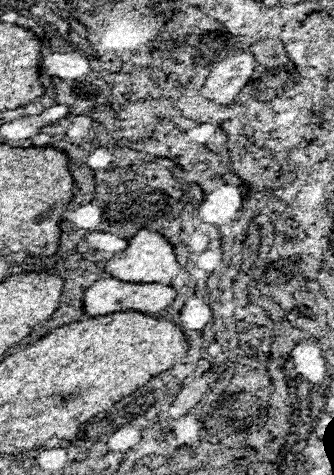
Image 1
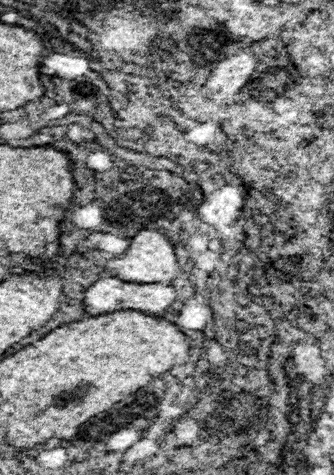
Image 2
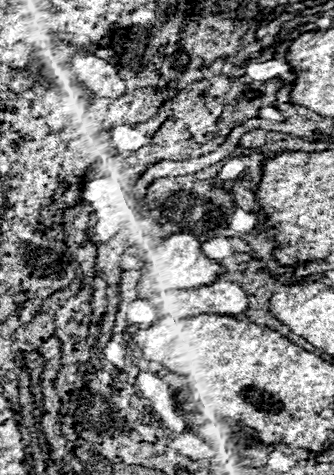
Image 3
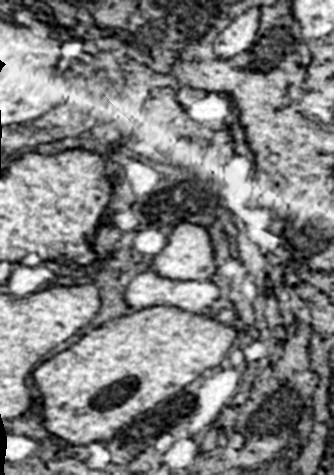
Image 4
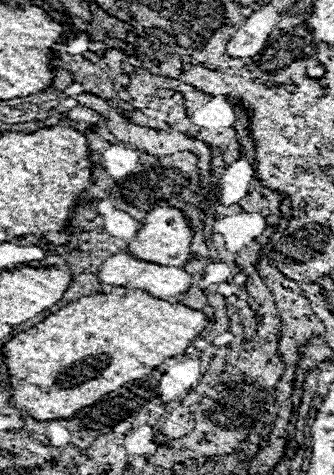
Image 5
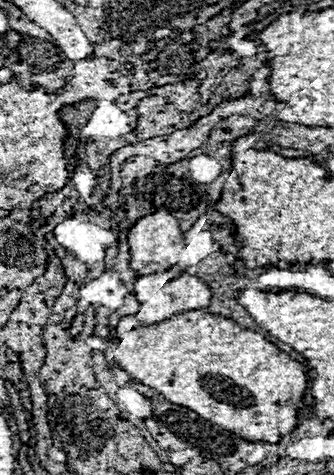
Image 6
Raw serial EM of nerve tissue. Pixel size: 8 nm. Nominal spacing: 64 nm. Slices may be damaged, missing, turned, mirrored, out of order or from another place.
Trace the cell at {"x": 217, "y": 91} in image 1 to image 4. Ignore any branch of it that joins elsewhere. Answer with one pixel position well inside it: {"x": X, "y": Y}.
{"x": 242, "y": 34}

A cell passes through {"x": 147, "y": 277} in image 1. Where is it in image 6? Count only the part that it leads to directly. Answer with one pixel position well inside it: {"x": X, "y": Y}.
{"x": 154, "y": 242}

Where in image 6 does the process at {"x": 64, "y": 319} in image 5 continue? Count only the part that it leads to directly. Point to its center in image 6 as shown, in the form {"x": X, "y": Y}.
{"x": 235, "y": 378}

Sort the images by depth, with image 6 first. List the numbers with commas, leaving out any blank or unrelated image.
6, 5, 4, 3, 2, 1

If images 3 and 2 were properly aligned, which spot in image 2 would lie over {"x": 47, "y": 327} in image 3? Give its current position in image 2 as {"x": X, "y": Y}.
{"x": 284, "y": 332}

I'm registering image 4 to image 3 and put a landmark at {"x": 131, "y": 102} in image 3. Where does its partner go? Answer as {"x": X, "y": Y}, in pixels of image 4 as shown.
{"x": 199, "y": 74}

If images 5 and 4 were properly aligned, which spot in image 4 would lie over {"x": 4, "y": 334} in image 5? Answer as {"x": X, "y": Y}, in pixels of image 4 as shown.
{"x": 40, "y": 357}

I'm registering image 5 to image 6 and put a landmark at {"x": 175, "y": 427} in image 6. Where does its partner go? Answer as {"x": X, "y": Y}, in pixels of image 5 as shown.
{"x": 141, "y": 402}

